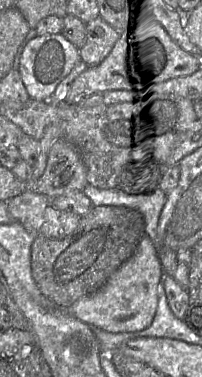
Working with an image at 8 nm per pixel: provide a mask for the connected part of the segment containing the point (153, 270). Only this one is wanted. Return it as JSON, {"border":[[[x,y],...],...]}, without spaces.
{"border":[[[142,239],[133,256],[107,280],[96,293],[77,300],[69,309],[79,320],[111,333],[137,332],[149,327],[158,306],[161,266],[155,245]]]}

